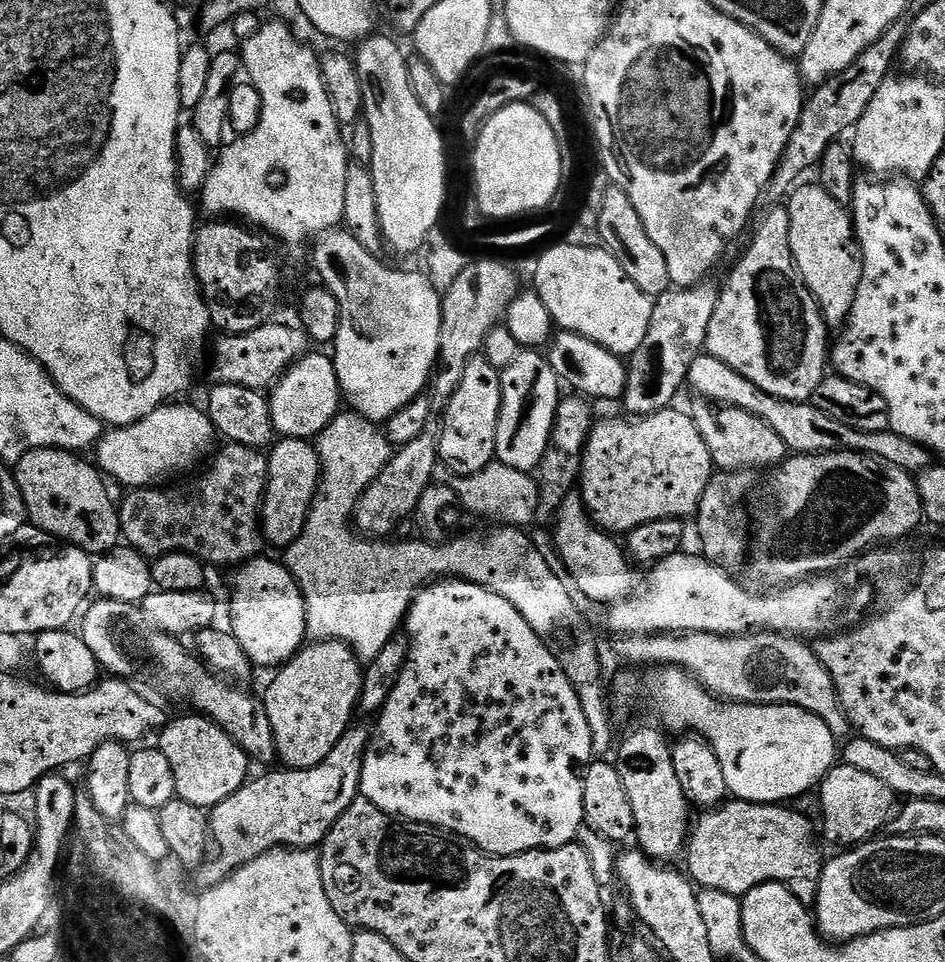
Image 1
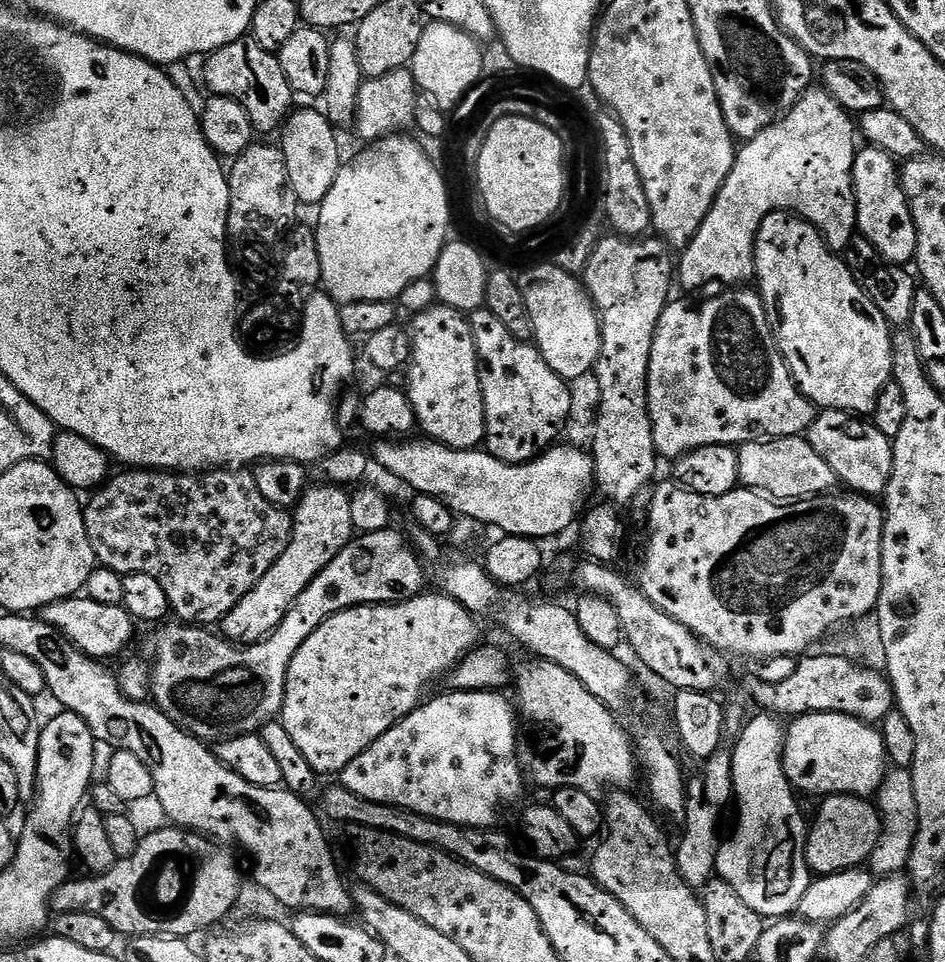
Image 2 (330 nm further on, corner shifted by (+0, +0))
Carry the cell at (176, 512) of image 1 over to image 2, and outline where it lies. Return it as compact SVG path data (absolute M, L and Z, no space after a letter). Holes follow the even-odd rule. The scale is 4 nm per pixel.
M138 468L135 470L120 470L120 473L113 475L111 479L107 481L103 486L95 489L91 493L92 501L83 505L84 509L84 525L86 526L86 534L90 538L90 546L94 550L97 561L103 567L109 568L117 572L119 576L129 576L130 574L150 574L150 578L154 578L162 585L162 591L166 594L168 599L168 606L171 615L175 617L177 621L183 622L189 626L216 626L220 621L226 618L226 614L230 614L230 610L234 610L234 606L238 606L238 602L242 602L242 598L246 594L250 594L250 590L254 590L254 586L258 586L258 581L262 579L266 574L266 570L270 570L270 566L274 566L274 562L278 562L278 558L282 558L282 550L286 550L286 546L290 542L292 537L292 517L285 509L274 506L274 502L266 502L266 497L258 491L258 482L255 475L251 471L241 470L239 468L214 468L206 472L161 472L159 470L153 470L150 468Z

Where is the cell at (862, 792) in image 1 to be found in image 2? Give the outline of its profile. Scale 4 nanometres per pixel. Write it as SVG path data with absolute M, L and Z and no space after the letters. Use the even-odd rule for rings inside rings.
M833 794L825 796L819 801L820 813L816 821L811 821L808 839L804 845L804 857L808 860L808 867L820 876L829 876L847 868L859 868L871 856L874 846L880 837L880 814L871 799L863 796L842 796Z

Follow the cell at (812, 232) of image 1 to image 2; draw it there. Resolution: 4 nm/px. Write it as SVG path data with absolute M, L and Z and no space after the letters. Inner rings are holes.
M787 210L771 212L762 222L762 226L756 235L756 274L754 280L755 283L760 283L758 291L764 303L764 309L768 315L768 321L772 327L778 350L782 354L784 361L787 362L788 369L792 372L794 382L800 387L801 394L820 410L847 412L861 418L871 417L872 411L876 409L876 403L882 394L882 390L893 379L892 337L894 332L888 320L882 314L882 310L878 310L878 306L874 306L874 302L870 302L870 298L862 290L862 286L858 286L854 274L850 274L848 265L833 249L829 248L828 243L824 241L824 235L810 221L803 220L801 216L796 215L794 212Z

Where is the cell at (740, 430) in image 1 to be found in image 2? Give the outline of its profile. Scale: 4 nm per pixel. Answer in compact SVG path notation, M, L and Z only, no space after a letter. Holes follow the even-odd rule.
M784 436L780 440L752 440L738 448L738 474L743 487L759 492L777 502L807 500L810 496L823 496L837 487L838 481L834 470L808 445L804 436Z

